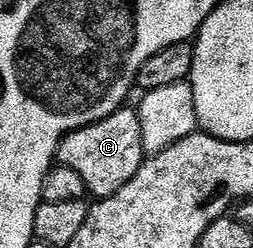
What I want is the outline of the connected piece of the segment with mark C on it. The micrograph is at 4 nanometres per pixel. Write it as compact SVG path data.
M130 107L120 108L106 119L69 133L62 139L56 158L57 164L72 167L84 179L86 192L94 199L116 195L140 171L143 160L140 119Z

